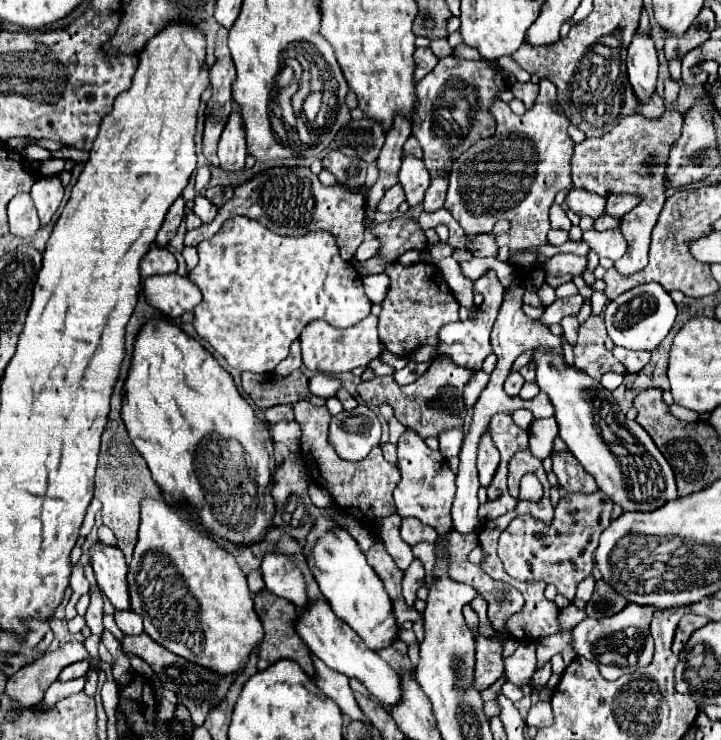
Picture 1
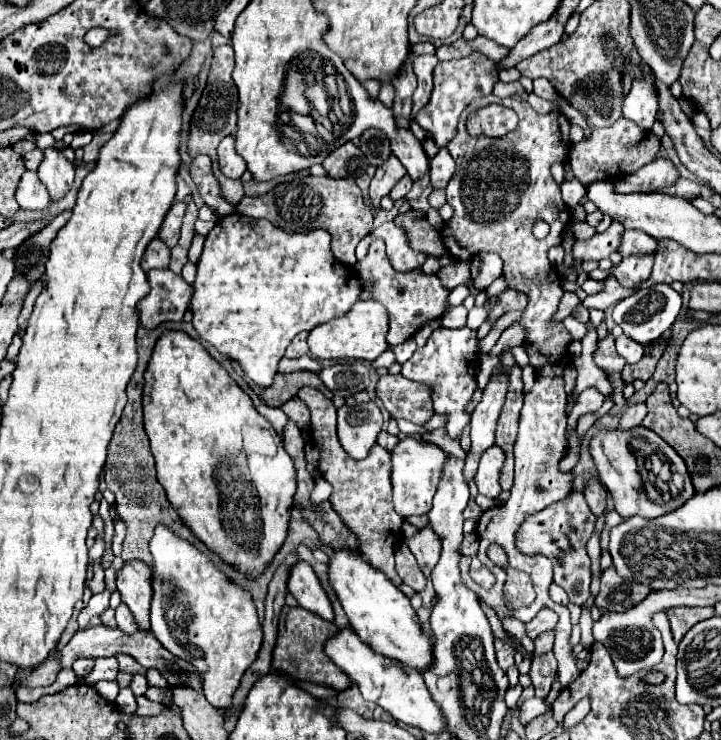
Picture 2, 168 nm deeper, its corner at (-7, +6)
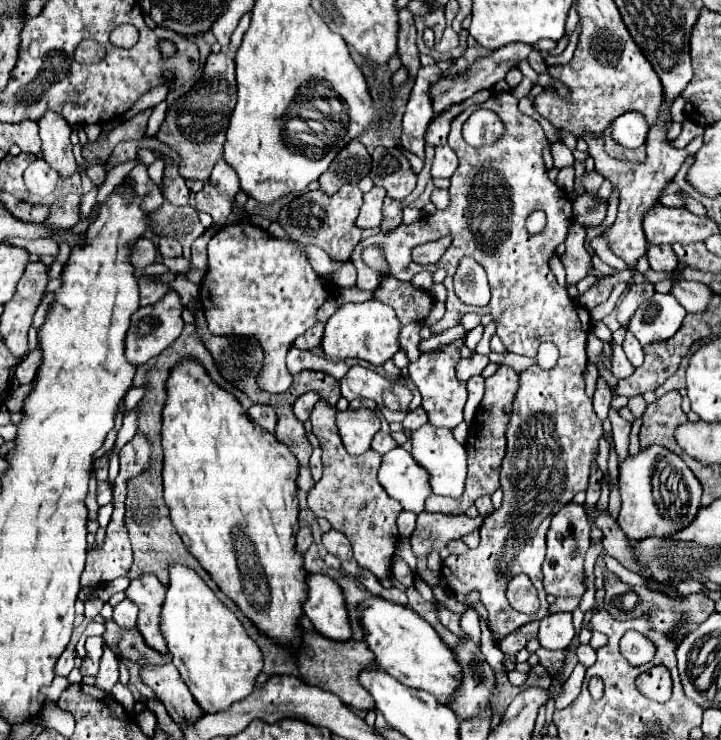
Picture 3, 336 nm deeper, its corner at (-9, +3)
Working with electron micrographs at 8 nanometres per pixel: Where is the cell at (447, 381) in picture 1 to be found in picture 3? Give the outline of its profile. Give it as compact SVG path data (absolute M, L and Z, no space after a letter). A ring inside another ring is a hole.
M419 407L419 409L415 409L415 411L409 411L401 425L403 425L405 429L415 431L415 429L419 429L419 427L421 427L421 425L425 425L425 423L427 423L427 413Z

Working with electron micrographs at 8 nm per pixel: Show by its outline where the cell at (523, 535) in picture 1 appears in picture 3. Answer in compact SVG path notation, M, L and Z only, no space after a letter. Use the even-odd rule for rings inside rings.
M569 503L553 515L549 533L547 533L547 557L543 561L543 587L547 595L555 597L577 597L585 593L583 587L583 559L589 549L591 525L583 505Z

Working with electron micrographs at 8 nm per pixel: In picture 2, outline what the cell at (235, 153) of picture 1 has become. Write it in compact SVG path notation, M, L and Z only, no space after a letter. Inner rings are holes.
M233 136L223 138L217 152L219 152L219 166L221 166L223 174L229 178L241 178L243 172L247 170L247 166L245 166L245 160L237 154L237 150L233 146Z

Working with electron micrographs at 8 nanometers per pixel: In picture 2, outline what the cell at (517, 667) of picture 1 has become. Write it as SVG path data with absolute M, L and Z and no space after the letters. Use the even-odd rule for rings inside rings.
M553 630L537 636L537 638L533 640L533 644L535 644L535 654L545 654L545 652L549 652L549 650L553 648Z

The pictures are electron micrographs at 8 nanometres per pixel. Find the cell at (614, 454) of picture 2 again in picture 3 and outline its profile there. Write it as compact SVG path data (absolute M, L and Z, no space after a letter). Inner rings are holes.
M651 445L649 449L639 451L639 455L627 457L621 463L619 485L623 505L617 523L633 541L643 541L653 535L671 537L679 529L685 529L699 511L699 481L695 481L691 469L687 469L687 465L679 457L675 457L675 453L659 445Z

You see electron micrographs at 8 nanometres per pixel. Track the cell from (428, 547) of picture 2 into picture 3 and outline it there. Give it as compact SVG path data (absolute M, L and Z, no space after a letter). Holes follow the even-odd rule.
M419 513L417 515L417 527L415 533L411 535L411 545L417 557L425 557L431 549L441 551L443 547L447 547L449 541L453 539L461 539L463 535L479 529L479 525L483 523L481 517L467 517L467 515L459 515L459 517L447 517L441 513Z

